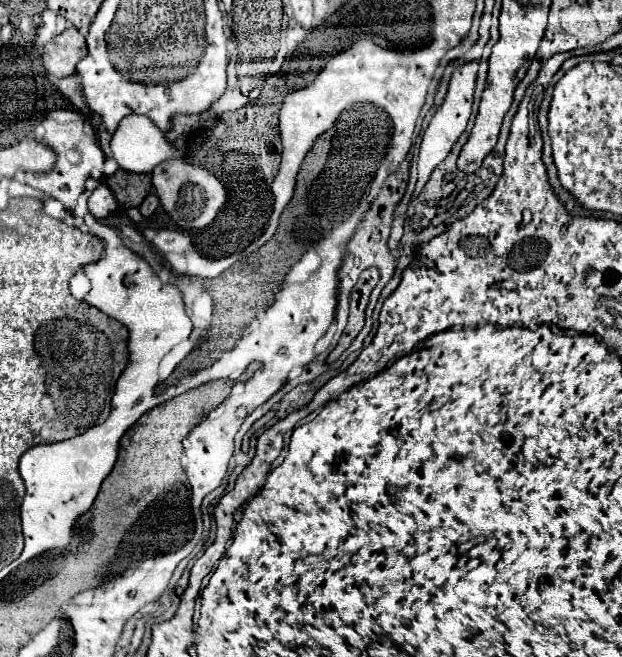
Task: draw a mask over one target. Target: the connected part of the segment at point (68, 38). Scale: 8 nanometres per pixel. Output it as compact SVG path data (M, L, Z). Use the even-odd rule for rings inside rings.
M71 26L43 48L43 66L55 78L69 78L75 76L75 66L85 56L85 38L77 32L75 26Z

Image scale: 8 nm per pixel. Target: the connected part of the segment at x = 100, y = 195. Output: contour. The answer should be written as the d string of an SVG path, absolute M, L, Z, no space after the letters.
M97 186L89 198L89 212L95 218L107 218L117 208L117 200L113 192L101 192L101 186Z

